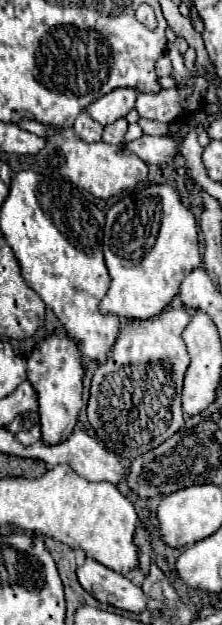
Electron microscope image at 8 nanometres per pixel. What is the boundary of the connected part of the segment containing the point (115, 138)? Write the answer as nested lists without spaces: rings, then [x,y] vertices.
[[[126,118],[116,120],[116,122],[112,122],[112,124],[106,124],[106,126],[104,126],[104,136],[102,136],[102,140],[108,142],[108,144],[120,144],[120,142],[124,142],[126,128],[128,128]]]

